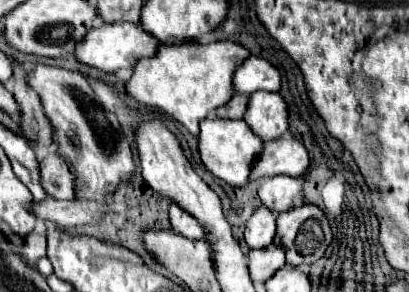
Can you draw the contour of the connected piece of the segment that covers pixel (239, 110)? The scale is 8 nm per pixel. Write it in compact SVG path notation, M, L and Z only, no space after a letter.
M236 93L224 107L218 109L218 117L224 119L242 119L246 113L246 105L248 105L248 95L244 93Z

